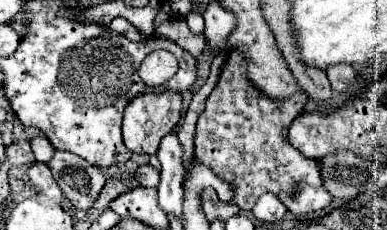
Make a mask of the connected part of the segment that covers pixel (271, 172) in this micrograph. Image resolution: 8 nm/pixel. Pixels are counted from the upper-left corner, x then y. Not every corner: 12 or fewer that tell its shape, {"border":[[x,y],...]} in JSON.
{"border":[[229,50],[197,120],[195,156],[253,210],[331,204],[287,140],[307,92],[273,100]]}

